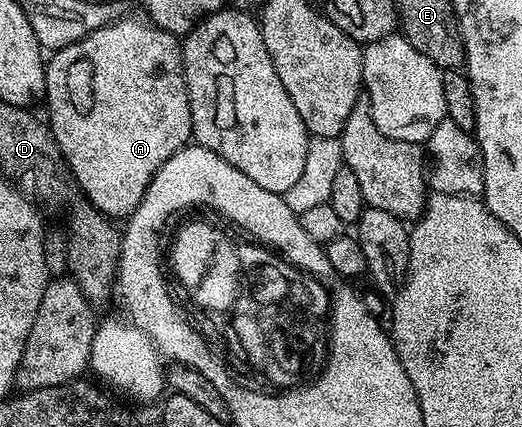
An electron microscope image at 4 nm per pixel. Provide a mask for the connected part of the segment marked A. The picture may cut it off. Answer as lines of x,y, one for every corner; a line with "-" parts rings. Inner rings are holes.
136,16
110,22
74,44
55,51
47,59
44,72
44,92
48,102
46,122
56,147
81,195
113,220
126,220
132,215
134,208
142,204
146,188
150,180
154,180
158,168
162,168
174,152
189,145
192,138
181,39
143,17
132,17

